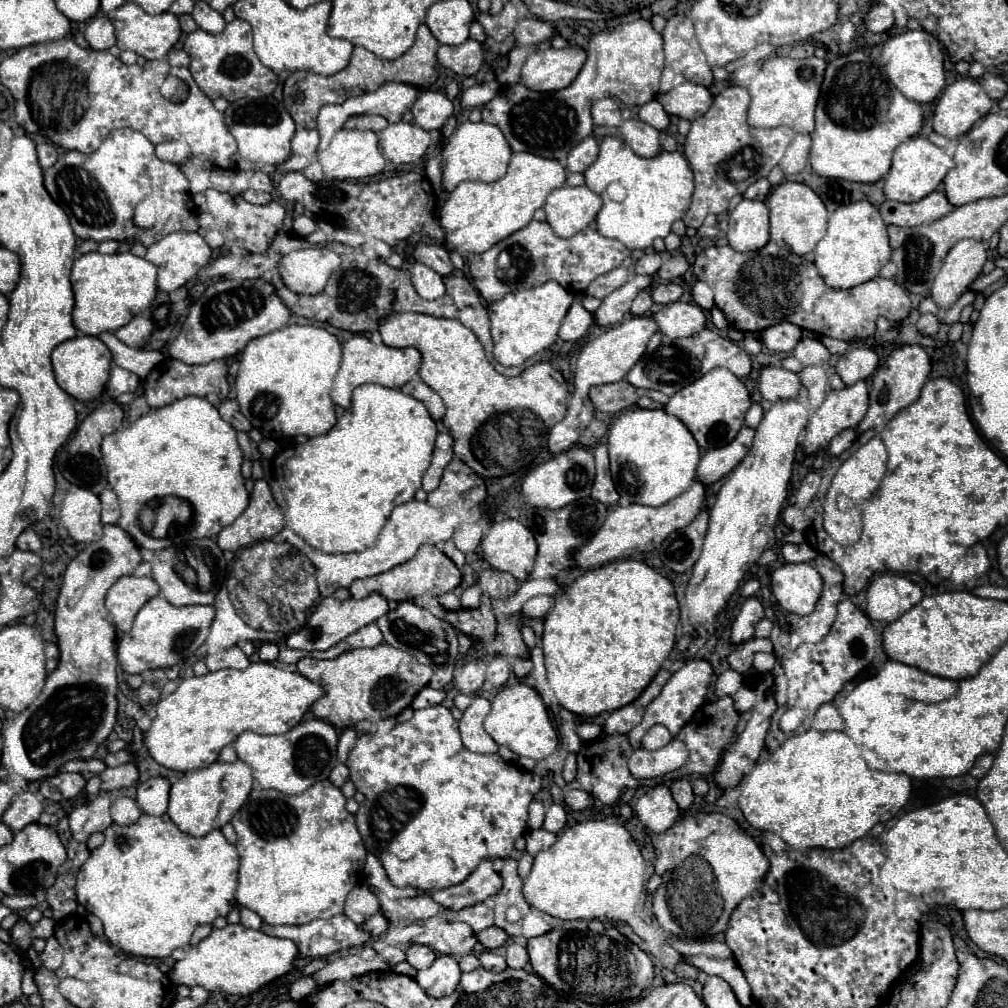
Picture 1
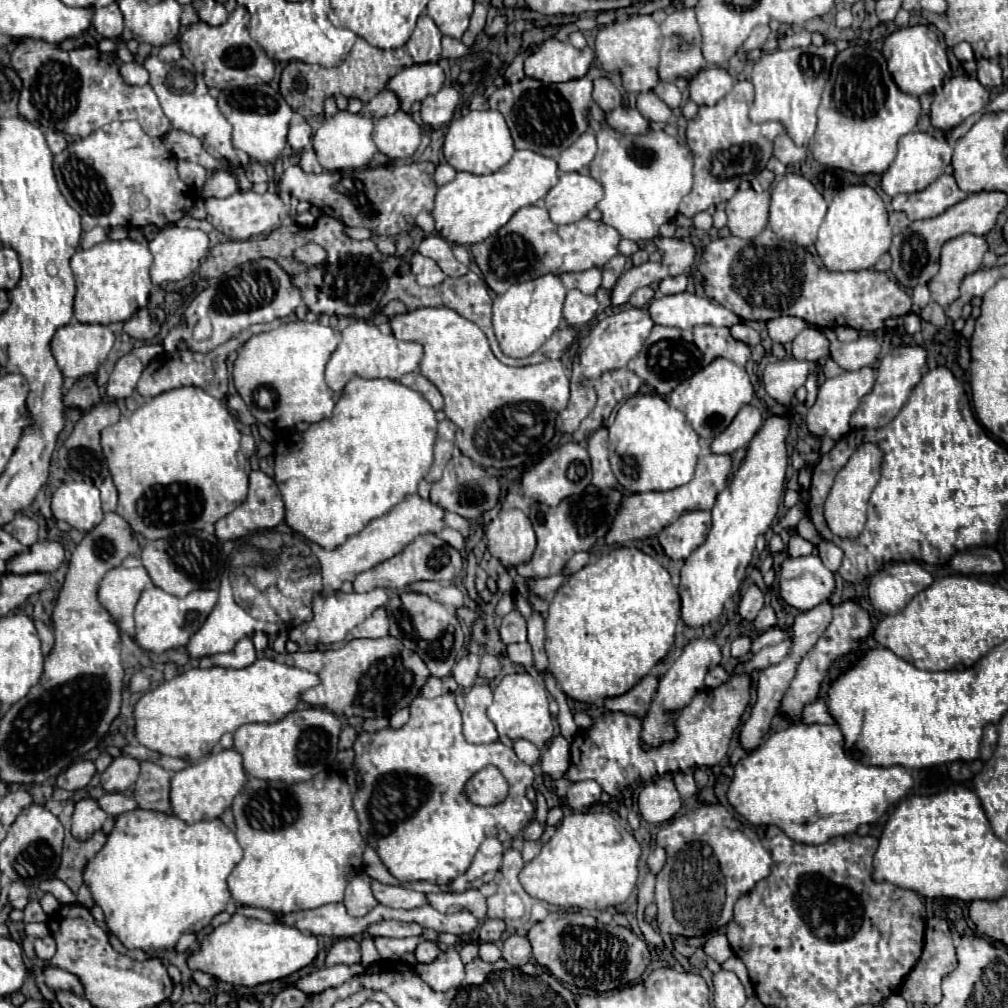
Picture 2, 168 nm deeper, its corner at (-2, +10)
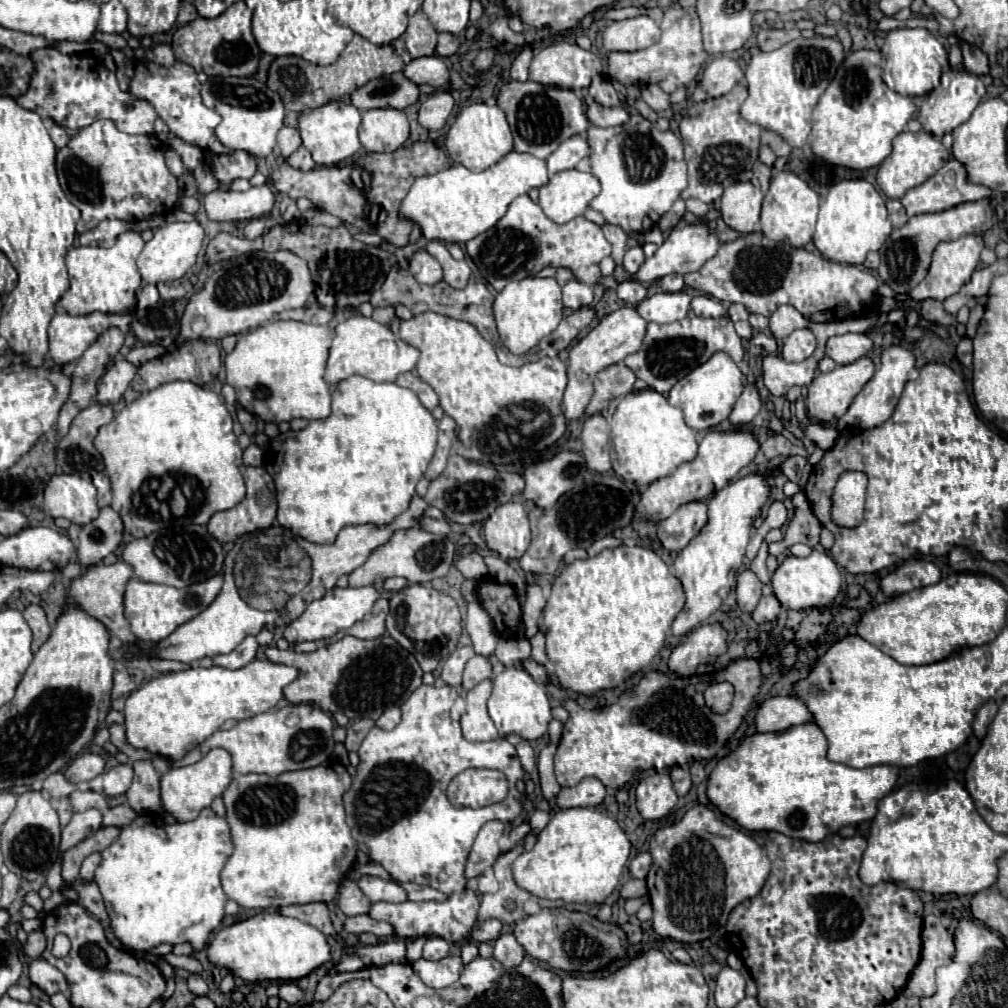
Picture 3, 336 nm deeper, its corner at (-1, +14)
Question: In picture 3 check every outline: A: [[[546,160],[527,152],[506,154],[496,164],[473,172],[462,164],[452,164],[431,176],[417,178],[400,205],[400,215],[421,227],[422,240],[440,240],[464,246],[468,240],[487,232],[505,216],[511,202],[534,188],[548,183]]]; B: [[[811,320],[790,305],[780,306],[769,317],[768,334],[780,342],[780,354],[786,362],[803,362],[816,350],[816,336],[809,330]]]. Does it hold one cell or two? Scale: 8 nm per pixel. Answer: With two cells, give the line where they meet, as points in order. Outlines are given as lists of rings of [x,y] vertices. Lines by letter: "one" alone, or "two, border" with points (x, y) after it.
A: one
B: two, border (808, 328), (794, 329), (780, 342)

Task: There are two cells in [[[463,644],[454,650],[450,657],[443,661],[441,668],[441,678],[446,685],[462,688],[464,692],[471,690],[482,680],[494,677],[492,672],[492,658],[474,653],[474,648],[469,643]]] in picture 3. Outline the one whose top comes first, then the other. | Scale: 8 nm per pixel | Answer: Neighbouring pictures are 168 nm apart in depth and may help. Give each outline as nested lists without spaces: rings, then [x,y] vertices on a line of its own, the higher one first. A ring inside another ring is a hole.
[[[466,643],[466,645],[464,648],[462,648],[463,644],[458,646],[453,654],[450,654],[450,657],[445,659],[440,666],[441,678],[446,685],[461,688],[466,663],[475,655],[472,645],[469,643]]]
[[[475,654],[474,657],[470,658],[469,662],[466,663],[461,684],[464,692],[480,684],[482,680],[486,681],[486,678],[493,679],[495,670],[492,672],[492,664],[490,662],[493,662],[492,658],[481,656],[480,654]]]

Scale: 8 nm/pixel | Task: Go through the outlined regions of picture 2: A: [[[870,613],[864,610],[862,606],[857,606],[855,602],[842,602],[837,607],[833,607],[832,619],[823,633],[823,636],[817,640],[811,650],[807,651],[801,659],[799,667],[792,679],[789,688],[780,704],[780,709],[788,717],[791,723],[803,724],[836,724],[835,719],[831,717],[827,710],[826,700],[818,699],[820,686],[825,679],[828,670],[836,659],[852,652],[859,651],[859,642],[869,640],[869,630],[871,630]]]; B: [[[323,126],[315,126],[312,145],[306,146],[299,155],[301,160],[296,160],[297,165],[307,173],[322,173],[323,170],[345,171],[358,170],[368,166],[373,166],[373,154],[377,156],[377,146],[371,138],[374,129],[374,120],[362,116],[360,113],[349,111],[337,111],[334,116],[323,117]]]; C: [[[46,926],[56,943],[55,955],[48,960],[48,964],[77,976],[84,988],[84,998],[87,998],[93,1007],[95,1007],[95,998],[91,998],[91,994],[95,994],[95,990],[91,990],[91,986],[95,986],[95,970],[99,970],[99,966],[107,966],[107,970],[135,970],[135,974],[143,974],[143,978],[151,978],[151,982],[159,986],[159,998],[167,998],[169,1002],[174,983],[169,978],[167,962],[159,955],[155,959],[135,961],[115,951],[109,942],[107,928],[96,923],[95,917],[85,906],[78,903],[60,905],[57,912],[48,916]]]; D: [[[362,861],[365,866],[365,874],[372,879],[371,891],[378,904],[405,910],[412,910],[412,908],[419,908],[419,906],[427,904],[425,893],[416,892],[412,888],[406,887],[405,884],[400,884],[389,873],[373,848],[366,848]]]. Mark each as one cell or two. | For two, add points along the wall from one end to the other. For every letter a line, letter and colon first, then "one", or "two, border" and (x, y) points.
A: two, border (817, 699), (810, 701), (802, 708), (799, 716), (800, 722)
B: two, border (312, 145), (311, 147), (316, 159), (324, 169)
C: one
D: two, border (372, 879), (377, 879), (382, 883), (400, 884)

